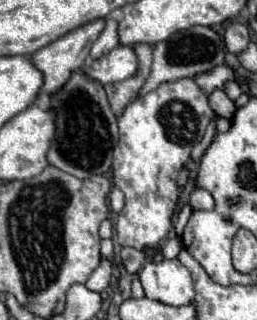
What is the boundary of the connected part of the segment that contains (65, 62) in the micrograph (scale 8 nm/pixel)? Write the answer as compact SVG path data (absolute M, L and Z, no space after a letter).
M104 20L88 22L66 36L54 40L52 44L40 48L30 56L32 64L42 72L44 84L40 94L54 96L72 76L72 72L80 70L90 56L92 42L100 36L104 28Z

